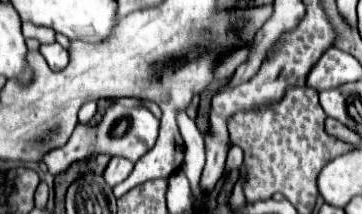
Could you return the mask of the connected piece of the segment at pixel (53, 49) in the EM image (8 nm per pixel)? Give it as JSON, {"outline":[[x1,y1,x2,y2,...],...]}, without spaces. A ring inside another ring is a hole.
{"outline":[[57,42,45,44,41,48,41,54,47,60,47,64,49,64,51,70,63,70,69,64,69,52,61,44,57,44]]}

